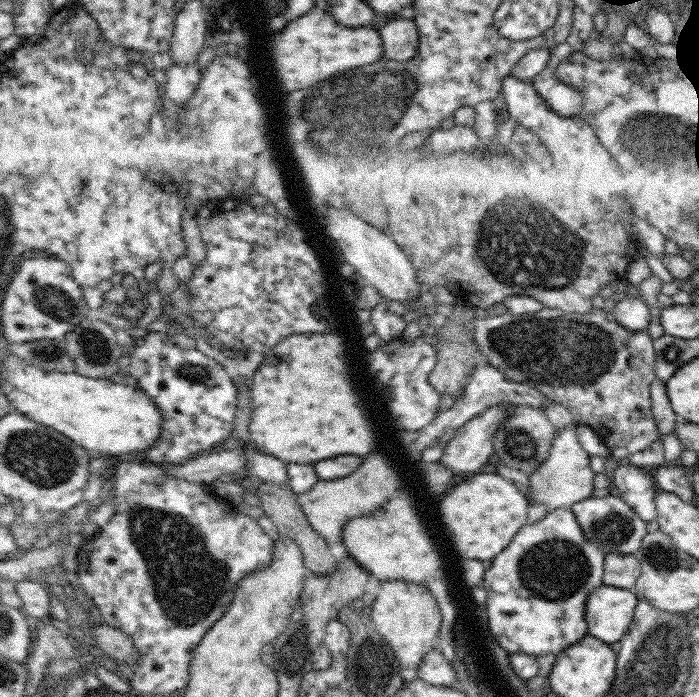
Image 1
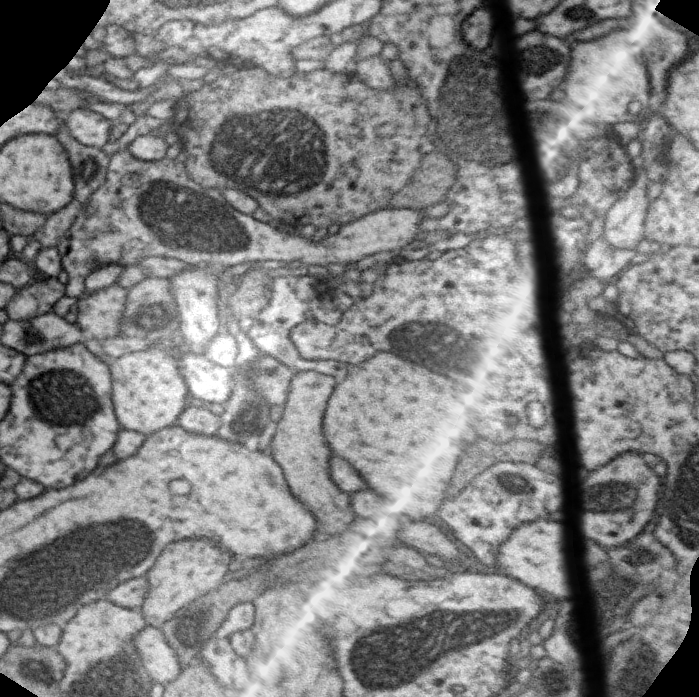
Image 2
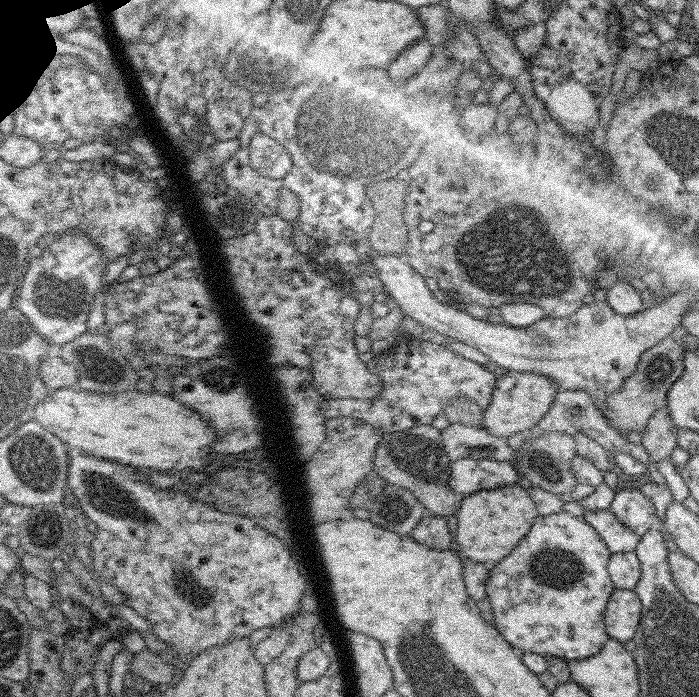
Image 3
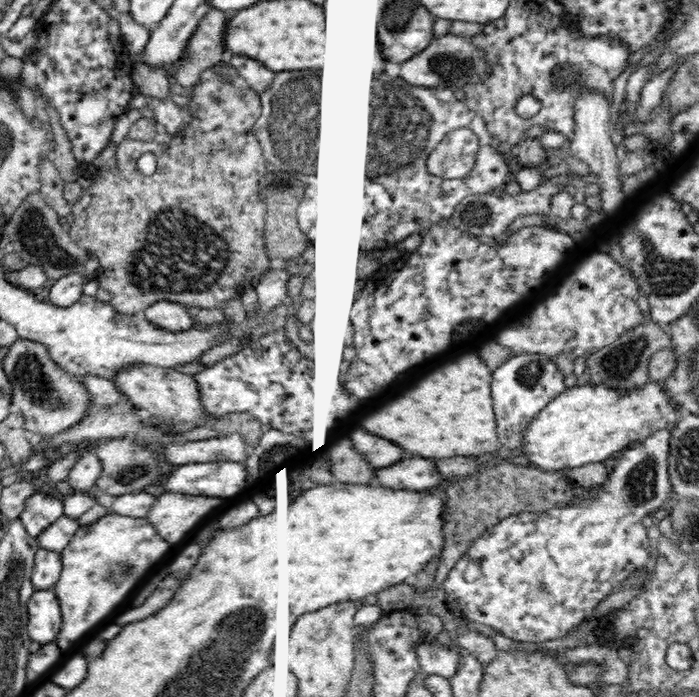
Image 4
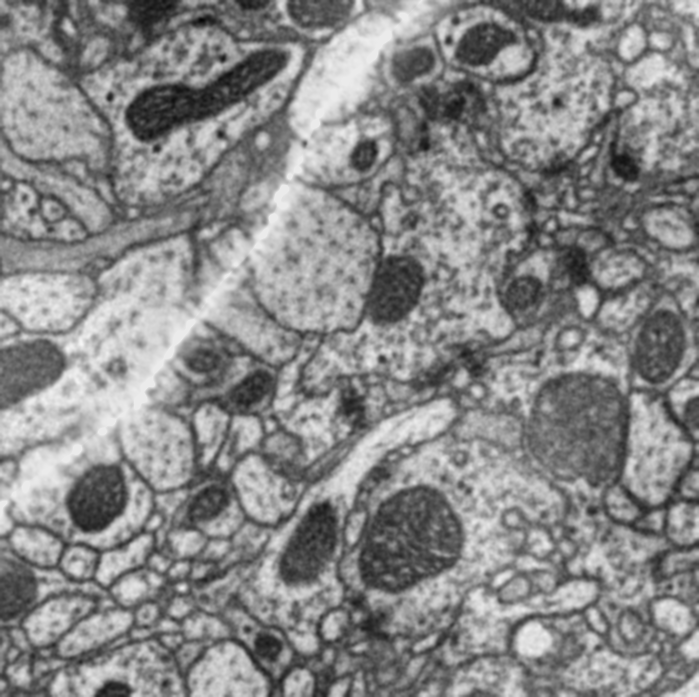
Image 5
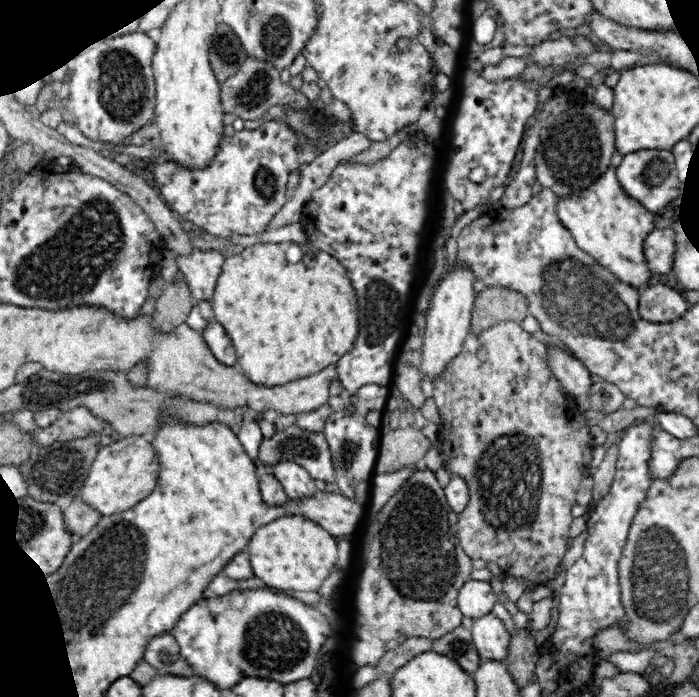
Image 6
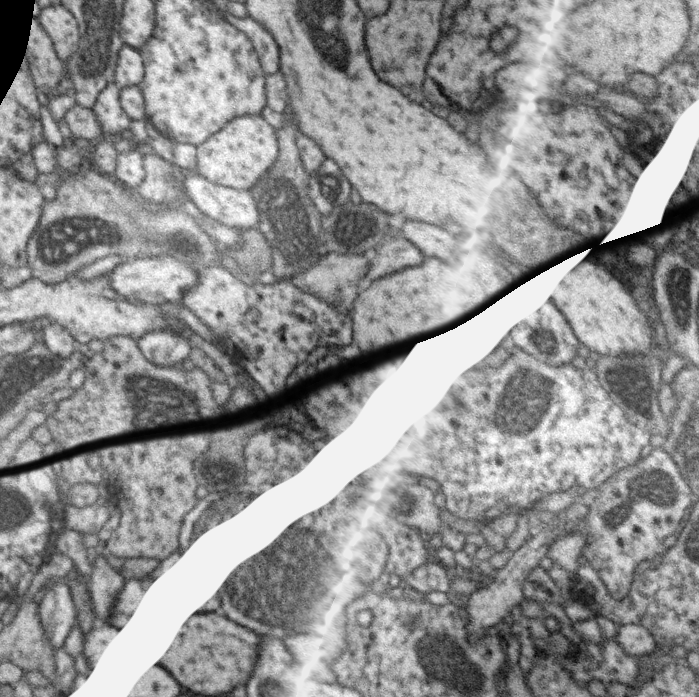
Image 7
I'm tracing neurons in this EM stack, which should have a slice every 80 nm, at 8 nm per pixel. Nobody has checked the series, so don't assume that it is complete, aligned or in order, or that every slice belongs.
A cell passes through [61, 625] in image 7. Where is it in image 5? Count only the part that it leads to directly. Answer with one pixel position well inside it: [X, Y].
[675, 619]

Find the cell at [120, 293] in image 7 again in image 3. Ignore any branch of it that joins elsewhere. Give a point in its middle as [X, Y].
[522, 400]

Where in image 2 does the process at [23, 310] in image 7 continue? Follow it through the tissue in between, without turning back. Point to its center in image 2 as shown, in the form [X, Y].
[141, 208]

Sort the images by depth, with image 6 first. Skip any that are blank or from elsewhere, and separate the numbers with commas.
6, 1, 2, 5, 3, 4, 7

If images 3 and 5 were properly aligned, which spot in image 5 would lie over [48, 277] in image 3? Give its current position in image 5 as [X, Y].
[505, 39]

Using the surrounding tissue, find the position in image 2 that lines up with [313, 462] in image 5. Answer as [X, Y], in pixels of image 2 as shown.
[255, 279]

